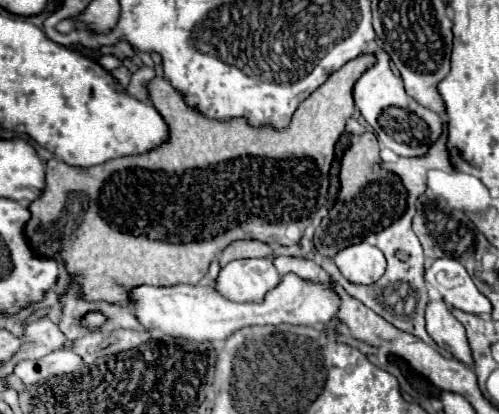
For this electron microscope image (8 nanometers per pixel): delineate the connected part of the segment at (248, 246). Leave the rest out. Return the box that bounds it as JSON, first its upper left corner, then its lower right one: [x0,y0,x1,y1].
[220,241,272,267]

